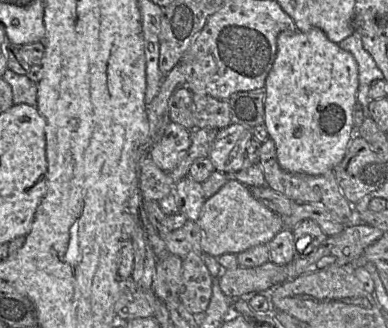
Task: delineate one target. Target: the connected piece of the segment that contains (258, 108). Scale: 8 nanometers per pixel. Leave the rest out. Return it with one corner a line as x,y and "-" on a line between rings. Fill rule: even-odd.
265,89
239,91
228,98
231,123
255,127
264,123

